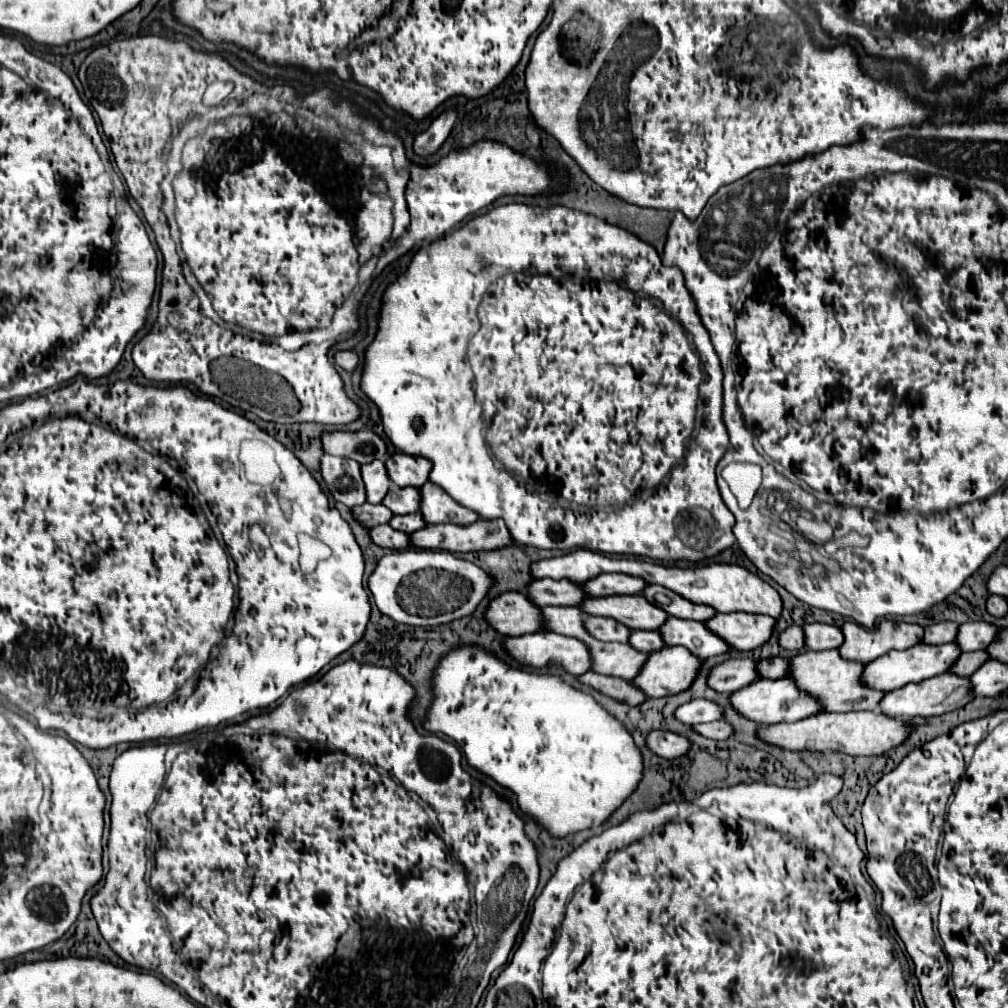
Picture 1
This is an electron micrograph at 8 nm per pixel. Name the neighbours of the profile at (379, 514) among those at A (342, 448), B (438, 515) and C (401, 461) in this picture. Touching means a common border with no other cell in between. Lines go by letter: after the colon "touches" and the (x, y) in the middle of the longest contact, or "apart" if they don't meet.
A: apart
B: apart
C: apart

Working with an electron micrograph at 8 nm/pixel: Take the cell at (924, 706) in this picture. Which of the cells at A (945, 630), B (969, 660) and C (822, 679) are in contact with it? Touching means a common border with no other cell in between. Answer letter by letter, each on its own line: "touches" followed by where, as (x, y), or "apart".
A: apart
B: touches (958, 674)
C: touches (880, 701)

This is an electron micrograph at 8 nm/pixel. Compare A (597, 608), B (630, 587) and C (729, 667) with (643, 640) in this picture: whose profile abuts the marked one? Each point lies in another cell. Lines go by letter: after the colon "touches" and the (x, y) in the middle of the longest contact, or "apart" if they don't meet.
A: touches (646, 629)
B: apart
C: apart

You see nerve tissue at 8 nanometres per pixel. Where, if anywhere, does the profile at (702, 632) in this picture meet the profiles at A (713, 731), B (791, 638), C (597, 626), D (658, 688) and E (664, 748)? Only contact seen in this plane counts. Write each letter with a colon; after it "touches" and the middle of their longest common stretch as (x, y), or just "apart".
A: apart
B: apart
C: apart
D: touches (687, 649)
E: apart

